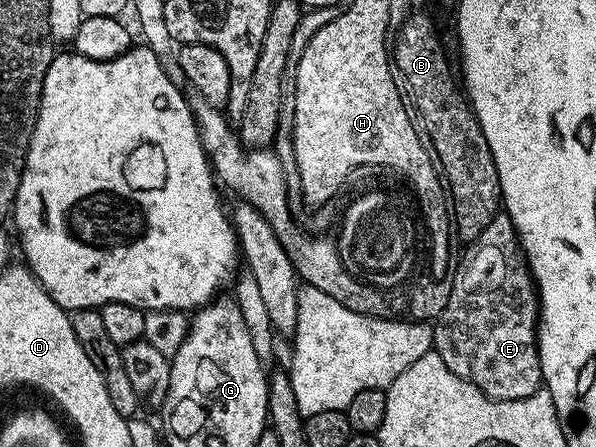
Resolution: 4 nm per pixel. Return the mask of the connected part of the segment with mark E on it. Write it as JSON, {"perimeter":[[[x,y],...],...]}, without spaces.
{"perimeter":[[[505,213],[497,215],[488,225],[488,229],[484,229],[484,233],[480,233],[480,237],[474,240],[472,246],[467,251],[470,252],[467,253],[466,260],[459,265],[458,272],[456,272],[457,267],[453,272],[453,275],[455,275],[450,283],[448,301],[433,324],[433,350],[437,351],[438,356],[444,361],[444,365],[448,365],[448,369],[452,373],[456,373],[456,377],[464,377],[464,381],[476,385],[476,389],[480,389],[490,399],[503,399],[504,401],[523,399],[532,393],[536,393],[543,386],[540,353],[538,352],[538,288],[534,286],[534,278],[530,275],[530,267],[526,263],[526,255],[522,252],[522,246],[518,240],[518,231],[512,225],[510,216]]]}

